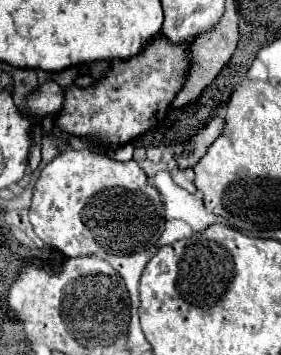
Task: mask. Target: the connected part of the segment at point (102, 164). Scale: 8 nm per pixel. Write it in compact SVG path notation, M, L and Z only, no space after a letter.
M68 148L40 172L30 222L40 240L66 256L144 252L158 244L164 230L160 194L148 182L144 170L134 160L116 162L88 148Z

